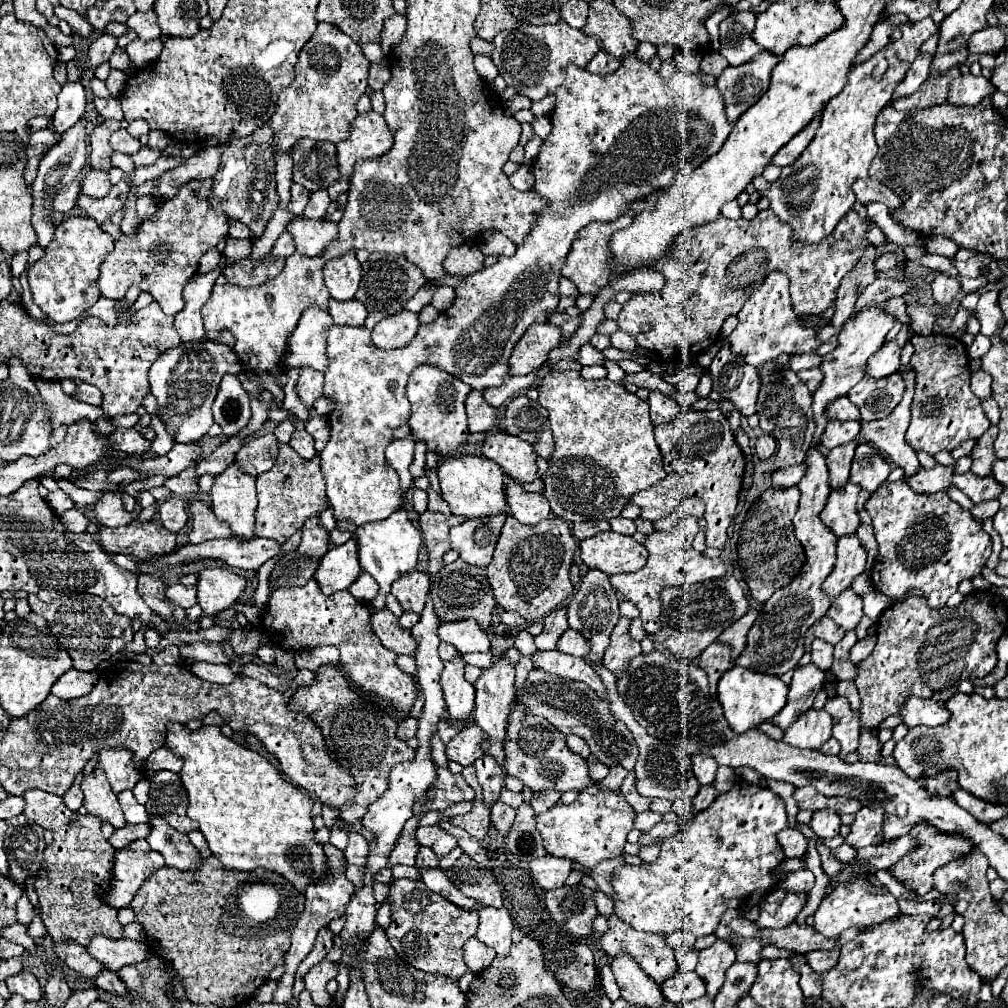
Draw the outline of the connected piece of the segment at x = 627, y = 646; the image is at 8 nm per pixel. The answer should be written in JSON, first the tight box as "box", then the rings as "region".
{"box":[603,617,641,677],"region":[[[627,617],[619,619],[619,623],[611,633],[611,643],[603,655],[603,665],[609,667],[615,677],[619,677],[621,673],[627,673],[629,661],[641,655],[641,645],[629,637],[629,625],[631,625],[631,619]]]}

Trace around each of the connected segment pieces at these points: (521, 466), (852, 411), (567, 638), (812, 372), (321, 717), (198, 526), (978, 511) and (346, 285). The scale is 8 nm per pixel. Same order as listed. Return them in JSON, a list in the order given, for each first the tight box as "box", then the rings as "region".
[{"box":[483,431,537,483],"region":[[[505,431],[493,433],[485,439],[483,457],[495,461],[503,473],[519,483],[531,483],[537,477],[537,453],[533,445]]]},{"box":[827,397,861,421],"region":[[[839,397],[831,405],[827,405],[827,415],[831,419],[837,419],[837,421],[849,421],[849,419],[857,419],[859,421],[861,419],[859,417],[859,409],[847,397]]]},{"box":[557,629,589,657],"region":[[[567,629],[559,643],[557,649],[567,653],[567,655],[575,655],[575,657],[585,657],[589,653],[589,641],[585,641],[585,637],[581,633],[577,633],[575,629]]]},{"box":[797,369,823,393],"region":[[[807,369],[807,371],[799,371],[797,377],[801,377],[801,381],[805,381],[805,385],[809,387],[809,391],[813,393],[813,391],[819,387],[823,375],[821,375],[819,369]]]},{"box":[289,665,413,823],"region":[[[339,665],[319,667],[315,671],[313,685],[299,687],[297,693],[293,693],[289,709],[293,713],[309,715],[323,729],[323,737],[329,751],[341,765],[349,765],[349,771],[355,777],[357,783],[357,795],[353,799],[355,803],[347,803],[339,813],[339,819],[343,823],[361,821],[361,817],[367,813],[369,803],[381,797],[383,791],[387,789],[387,775],[391,767],[395,763],[401,763],[403,759],[413,759],[413,749],[409,749],[407,743],[397,739],[395,735],[397,731],[395,713],[381,707],[377,701],[373,701],[371,695],[351,689],[347,679],[339,673]]]},{"box":[187,497,231,543],"region":[[[193,497],[189,503],[189,511],[193,517],[193,527],[187,535],[187,543],[201,543],[201,541],[215,539],[215,537],[231,537],[229,527],[213,515],[205,499]]]},{"box":[971,499,999,519],"region":[[[991,499],[991,501],[981,501],[981,503],[977,503],[977,505],[973,507],[971,515],[973,515],[975,519],[987,519],[987,517],[993,517],[997,511],[999,511],[999,503],[997,503],[995,499]]]},{"box":[323,253,361,301],"region":[[[347,253],[335,261],[329,261],[323,275],[331,297],[337,301],[349,301],[353,299],[361,281],[361,263],[357,261],[355,253]]]}]

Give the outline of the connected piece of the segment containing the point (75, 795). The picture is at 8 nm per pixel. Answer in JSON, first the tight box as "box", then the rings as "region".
{"box":[63,773,83,811],"region":[[[82,773],[75,777],[75,783],[73,783],[71,789],[63,795],[65,805],[67,805],[69,809],[73,809],[73,811],[77,811],[77,809],[81,807],[81,803],[83,803],[83,797],[81,797],[81,781],[83,781]]]}

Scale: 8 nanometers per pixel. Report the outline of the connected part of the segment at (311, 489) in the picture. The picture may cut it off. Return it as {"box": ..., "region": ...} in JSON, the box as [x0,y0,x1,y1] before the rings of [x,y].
{"box":[255,445,329,541],"region":[[[281,445],[275,465],[269,471],[257,475],[257,495],[259,505],[255,537],[271,537],[275,541],[287,541],[309,517],[321,515],[329,507],[325,479],[319,469],[319,457],[307,461],[289,445]]]}

